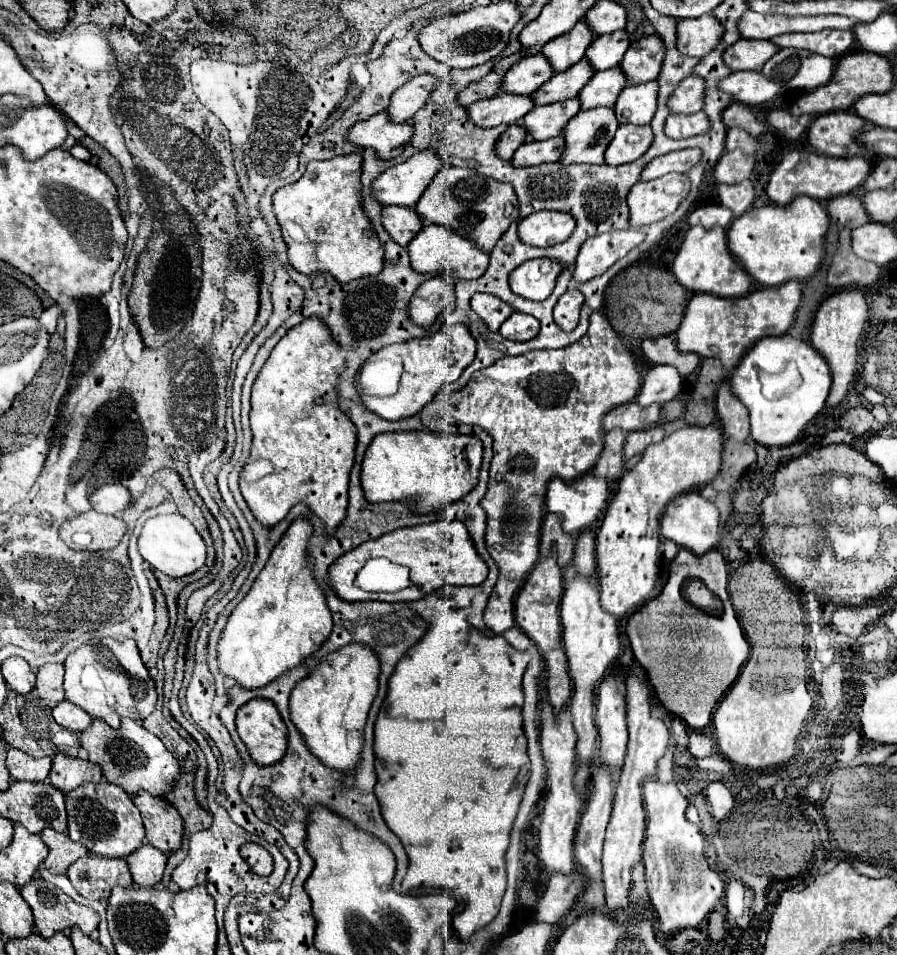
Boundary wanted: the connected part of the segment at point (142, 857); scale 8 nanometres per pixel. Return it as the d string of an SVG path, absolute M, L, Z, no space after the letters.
M144 844L144 846L140 846L140 850L132 852L126 858L126 862L128 862L132 878L138 886L154 888L156 884L160 884L162 872L166 866L166 856L160 850L152 848L150 844Z

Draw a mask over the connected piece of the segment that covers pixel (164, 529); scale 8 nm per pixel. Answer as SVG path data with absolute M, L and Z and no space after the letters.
M158 514L150 518L138 538L140 556L158 572L164 572L172 578L184 578L200 570L206 562L206 544L202 536L196 532L192 522L188 522L180 514Z

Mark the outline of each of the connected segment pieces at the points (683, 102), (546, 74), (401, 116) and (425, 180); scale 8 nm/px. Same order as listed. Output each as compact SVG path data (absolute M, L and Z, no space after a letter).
M692 74L688 78L684 78L678 86L676 92L670 96L670 104L668 108L676 114L692 114L704 108L704 88L706 82L704 78Z
M542 52L532 54L520 64L514 64L508 70L508 76L504 76L502 90L504 92L520 92L520 94L532 94L536 92L544 82L548 82L554 76L554 68L544 58Z
M420 74L412 78L408 84L398 88L390 102L390 118L394 122L408 122L414 114L428 102L432 88L438 84L438 78L432 74Z
M422 150L406 162L394 164L386 172L382 172L372 184L374 198L382 206L396 204L414 208L432 182L434 174L446 164L448 158L440 156L436 150Z

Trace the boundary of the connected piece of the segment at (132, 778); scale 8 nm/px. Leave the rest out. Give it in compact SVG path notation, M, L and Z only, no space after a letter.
M124 718L118 730L110 728L104 720L92 720L90 728L80 736L80 744L88 752L88 760L102 768L104 778L124 788L130 796L136 796L140 790L164 796L182 774L178 760L168 752L164 742L130 718Z

